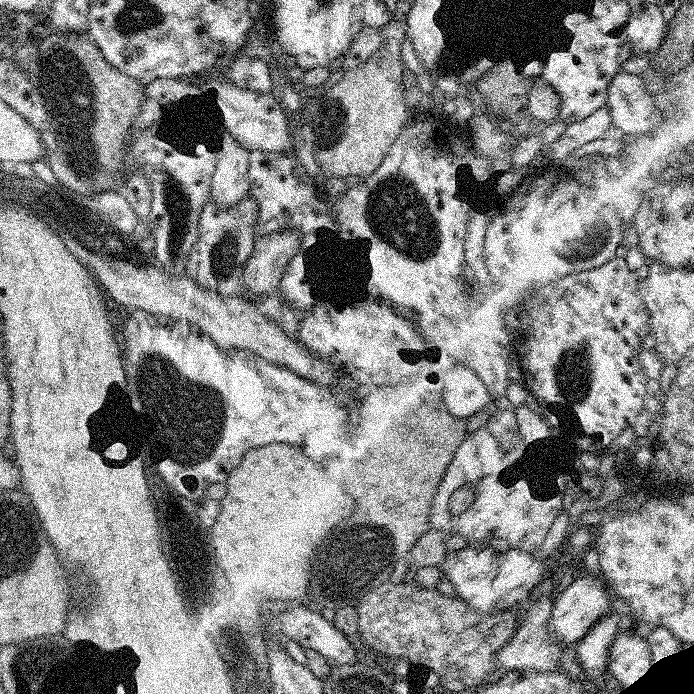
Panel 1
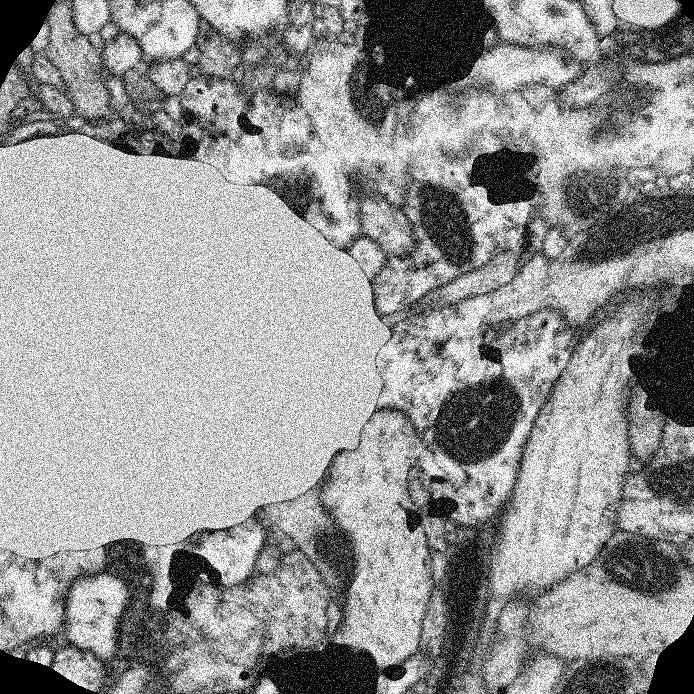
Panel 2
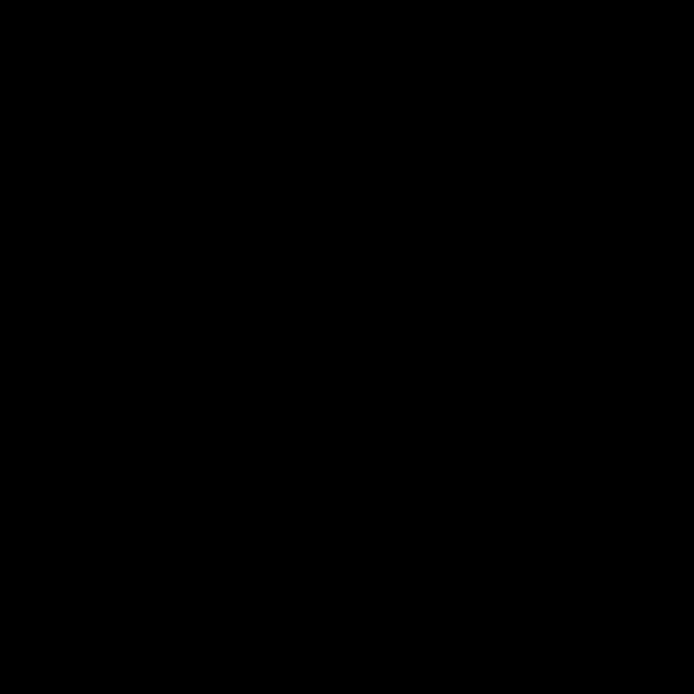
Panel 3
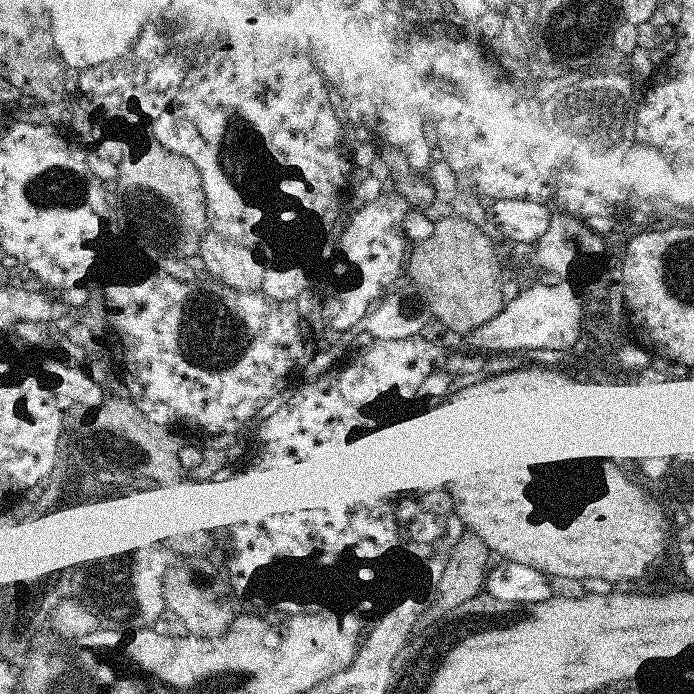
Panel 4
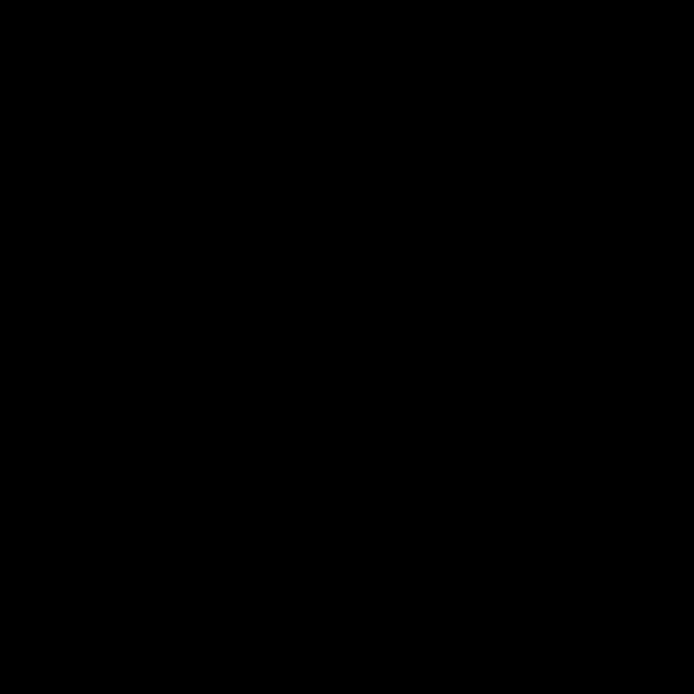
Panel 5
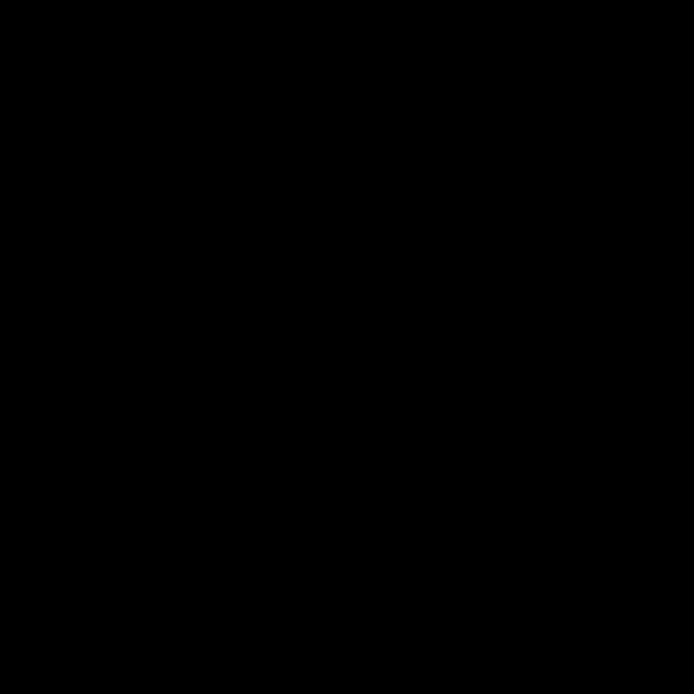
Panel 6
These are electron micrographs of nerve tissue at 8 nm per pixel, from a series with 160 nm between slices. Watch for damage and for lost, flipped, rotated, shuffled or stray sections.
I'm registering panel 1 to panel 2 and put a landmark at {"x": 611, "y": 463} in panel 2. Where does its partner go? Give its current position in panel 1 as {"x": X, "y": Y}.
{"x": 42, "y": 419}

